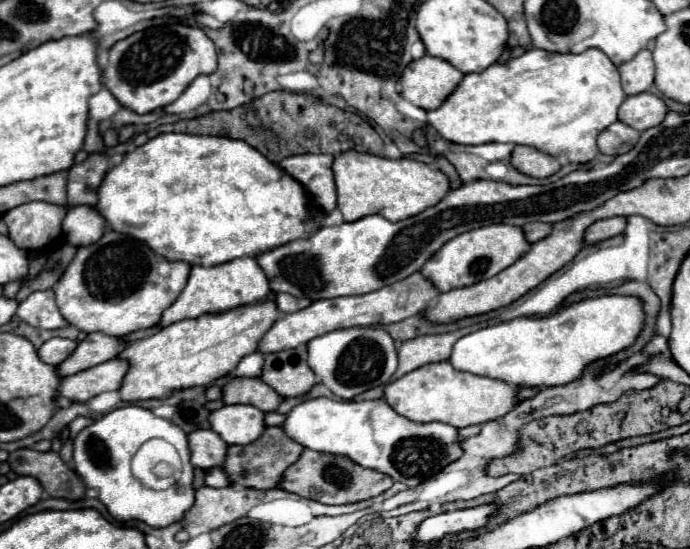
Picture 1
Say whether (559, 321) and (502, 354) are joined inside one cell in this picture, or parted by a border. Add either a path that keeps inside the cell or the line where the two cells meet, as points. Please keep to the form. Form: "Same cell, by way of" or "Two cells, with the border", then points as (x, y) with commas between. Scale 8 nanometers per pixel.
Same cell, by way of (535, 327), (508, 355)

